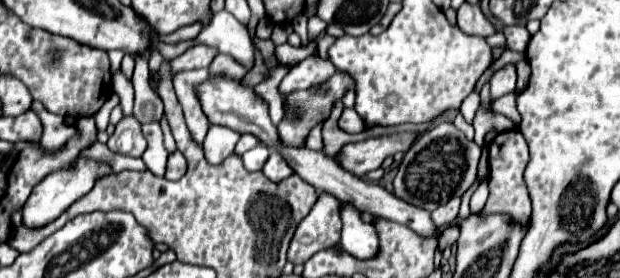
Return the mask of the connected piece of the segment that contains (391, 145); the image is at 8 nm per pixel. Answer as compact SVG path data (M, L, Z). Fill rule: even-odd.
M395 132L377 138L367 138L355 144L345 144L337 160L347 172L363 176L371 170L377 170L387 156L407 152L417 136L417 132Z

